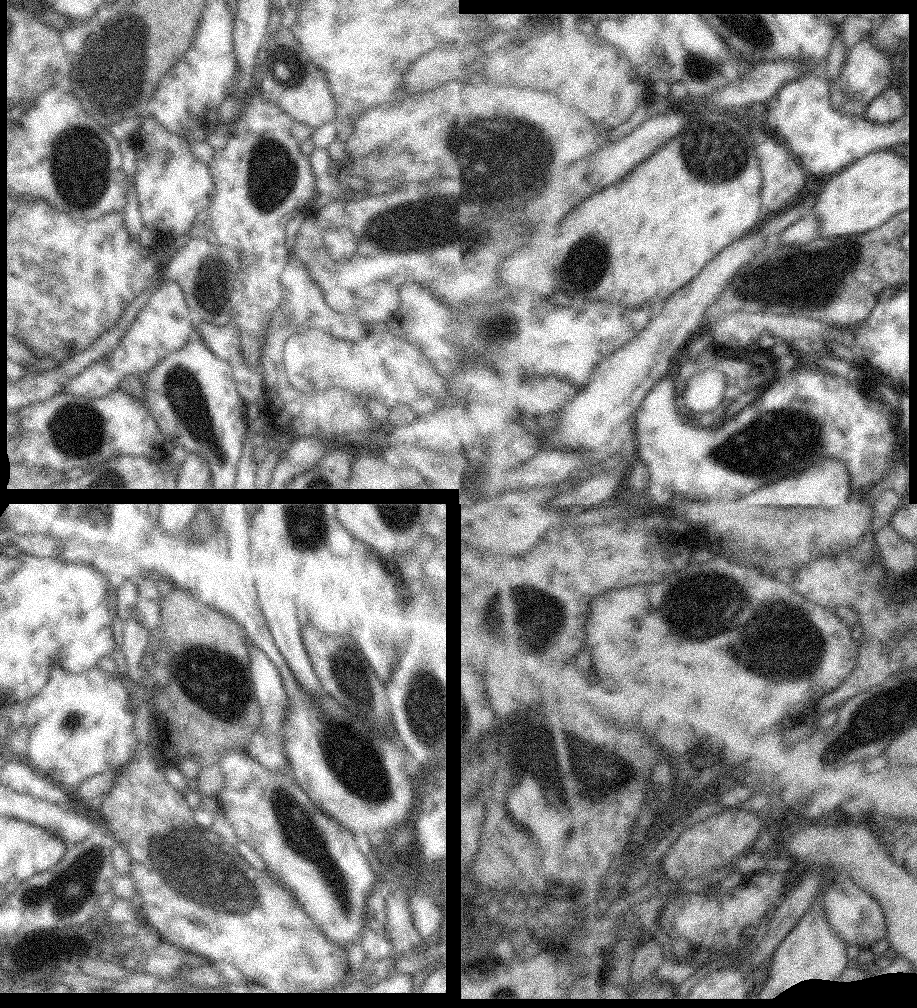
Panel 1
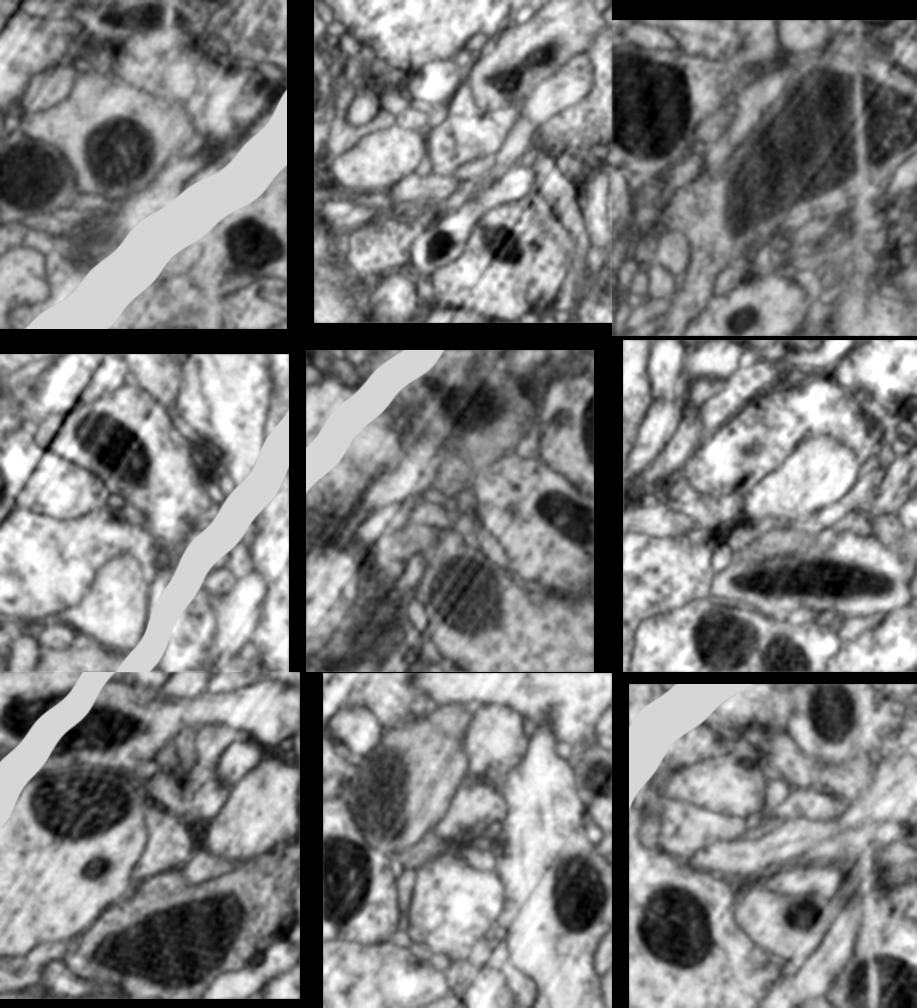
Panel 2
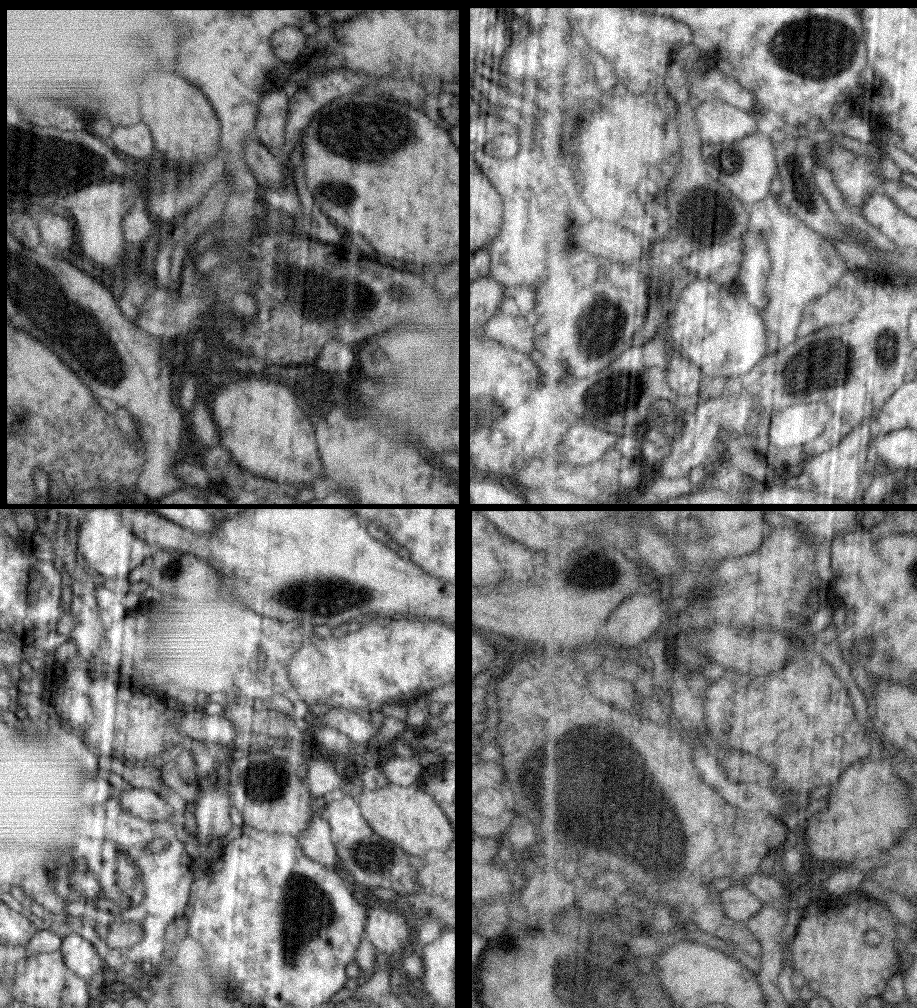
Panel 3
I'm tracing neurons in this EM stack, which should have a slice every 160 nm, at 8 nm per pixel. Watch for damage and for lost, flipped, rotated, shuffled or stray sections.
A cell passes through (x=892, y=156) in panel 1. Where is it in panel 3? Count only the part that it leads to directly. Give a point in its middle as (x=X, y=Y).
(x=182, y=126)

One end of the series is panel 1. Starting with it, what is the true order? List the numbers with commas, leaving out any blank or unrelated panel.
1, 2, 3

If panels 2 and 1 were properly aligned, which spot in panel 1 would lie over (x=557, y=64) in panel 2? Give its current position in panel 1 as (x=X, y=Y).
(x=882, y=731)

